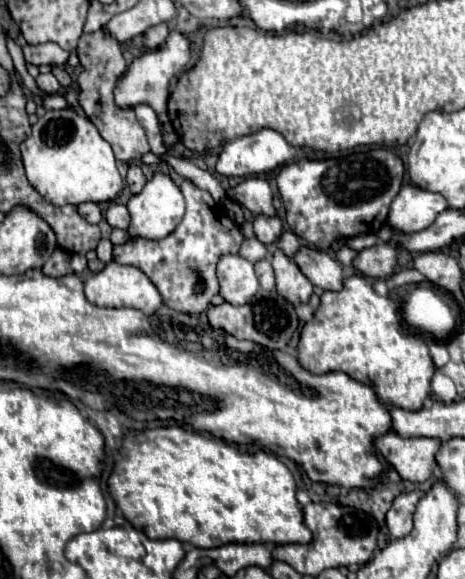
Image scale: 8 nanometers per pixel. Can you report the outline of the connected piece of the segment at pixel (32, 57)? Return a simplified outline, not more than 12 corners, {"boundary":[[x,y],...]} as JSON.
{"boundary":[[54,42],[22,46],[28,64],[64,66],[68,52]]}

